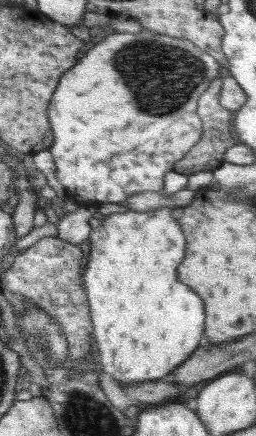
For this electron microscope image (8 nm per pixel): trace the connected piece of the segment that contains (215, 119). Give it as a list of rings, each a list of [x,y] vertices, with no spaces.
[[[222,78],[212,81],[206,91],[200,95],[197,102],[197,115],[202,122],[202,138],[200,138],[198,144],[192,147],[190,152],[186,153],[186,156],[174,164],[173,170],[176,173],[189,176],[192,173],[198,173],[198,171],[213,171],[224,162],[223,156],[226,154],[226,150],[238,144],[238,138],[236,133],[234,133],[233,122],[231,121],[232,112],[224,109],[218,103],[221,90]]]

